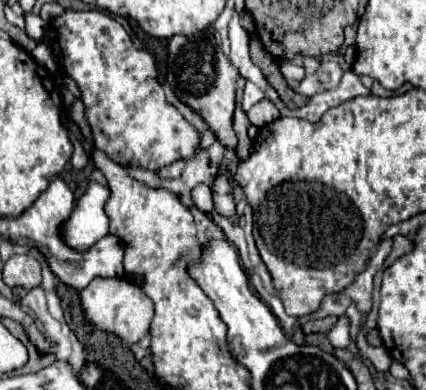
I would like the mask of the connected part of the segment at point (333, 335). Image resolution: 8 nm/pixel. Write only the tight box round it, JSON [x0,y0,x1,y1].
[328,315,350,347]

